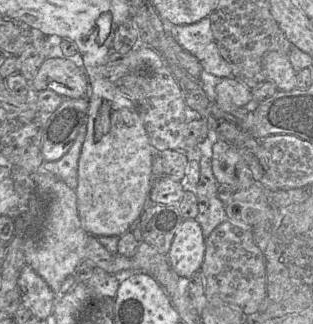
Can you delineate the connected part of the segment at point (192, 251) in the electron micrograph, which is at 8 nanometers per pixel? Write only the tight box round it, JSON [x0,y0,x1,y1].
[167,219,206,278]

